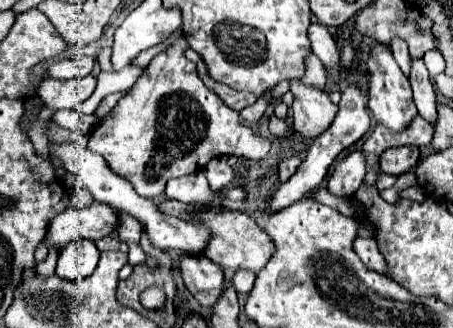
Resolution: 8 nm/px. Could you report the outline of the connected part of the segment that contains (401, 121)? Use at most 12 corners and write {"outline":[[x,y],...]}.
{"outline":[[390,47],[368,59],[368,109],[390,131],[418,115]]}

